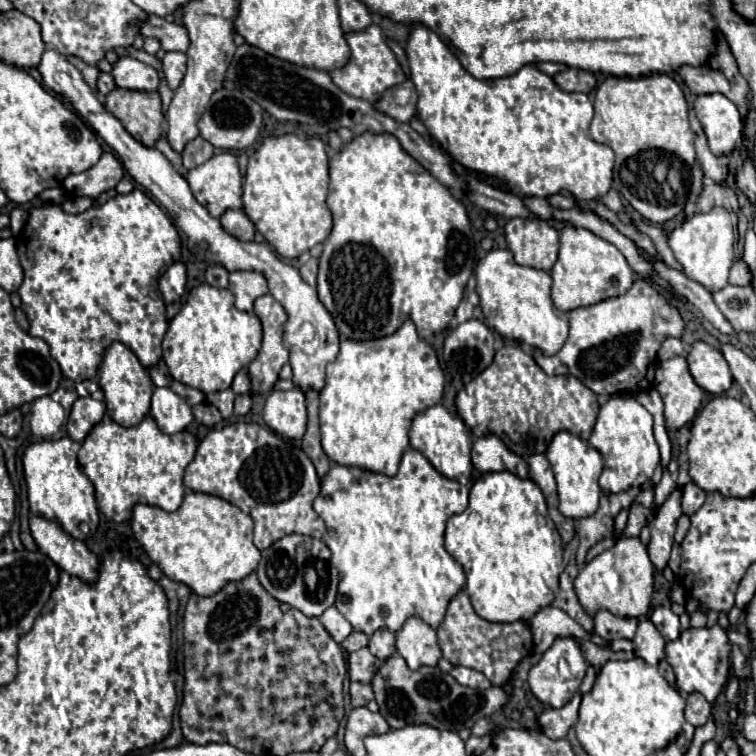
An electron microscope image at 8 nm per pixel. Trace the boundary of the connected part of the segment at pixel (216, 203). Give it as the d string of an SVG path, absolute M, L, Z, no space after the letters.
M224 151L188 173L190 189L212 217L242 207L242 175L236 155Z

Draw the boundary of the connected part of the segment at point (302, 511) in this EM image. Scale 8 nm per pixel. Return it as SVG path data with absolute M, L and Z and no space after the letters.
M236 423L236 425L226 425L224 429L218 431L210 431L204 437L204 441L198 445L194 461L186 467L184 485L186 489L226 499L228 503L236 505L246 515L250 515L254 519L254 545L260 551L268 549L274 541L290 533L300 533L320 539L326 531L324 521L312 509L312 501L320 493L320 477L316 475L310 457L302 451L302 447L296 441L284 439L272 429L266 429L258 423Z

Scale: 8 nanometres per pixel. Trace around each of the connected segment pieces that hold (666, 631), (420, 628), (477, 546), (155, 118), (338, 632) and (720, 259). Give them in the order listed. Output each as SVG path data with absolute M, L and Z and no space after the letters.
M656 607L650 615L650 621L656 625L656 629L662 633L666 641L674 641L682 632L678 615L670 607Z
M418 617L406 619L404 627L396 633L396 649L414 671L422 665L436 665L442 657L436 631Z
M500 471L500 473L484 473L470 489L470 505L458 513L458 515L452 515L446 523L446 541L444 541L444 547L446 551L464 567L464 573L466 573L466 591L470 595L470 601L472 601L472 607L474 611L484 617L486 621L494 621L494 623L514 623L514 621L528 621L532 615L536 615L536 611L552 605L554 601L554 593L558 591L558 577L560 573L564 571L564 561L562 561L562 537L554 525L554 521L550 519L548 515L548 509L546 509L546 499L540 491L540 487L532 481L532 479L520 479L518 475L514 473L508 473L508 471Z
M116 87L104 97L104 107L134 139L148 147L152 147L162 133L164 113L158 91L130 91Z
M336 607L326 609L326 611L320 615L320 621L322 621L322 625L328 629L328 633L330 633L338 643L342 643L342 639L352 633L352 625L348 623L348 619L346 619Z
M714 207L708 213L698 213L686 219L668 237L674 257L682 263L686 277L698 281L708 291L718 291L728 285L728 273L734 263L734 243L738 241L738 217L724 207Z

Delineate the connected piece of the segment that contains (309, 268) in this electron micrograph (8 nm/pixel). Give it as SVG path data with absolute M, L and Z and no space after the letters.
M308 259L302 267L300 267L300 275L304 277L304 281L308 281L308 285L316 287L316 277L318 277L318 259Z

